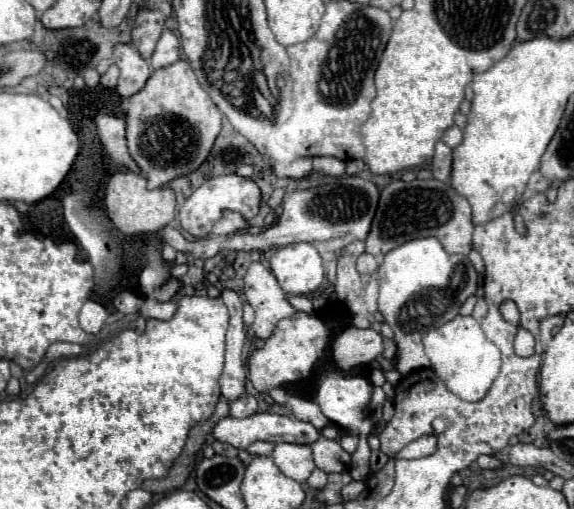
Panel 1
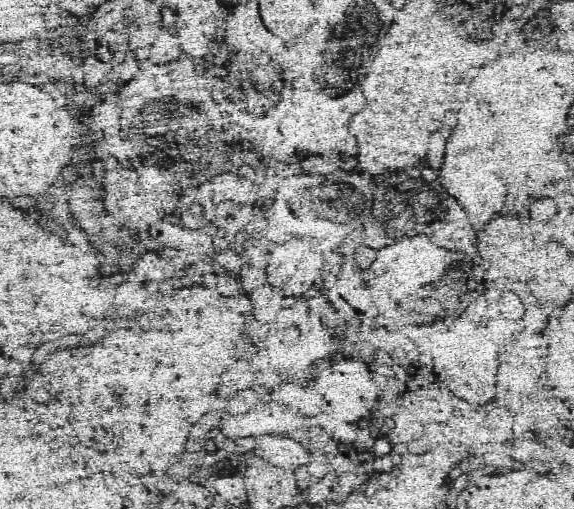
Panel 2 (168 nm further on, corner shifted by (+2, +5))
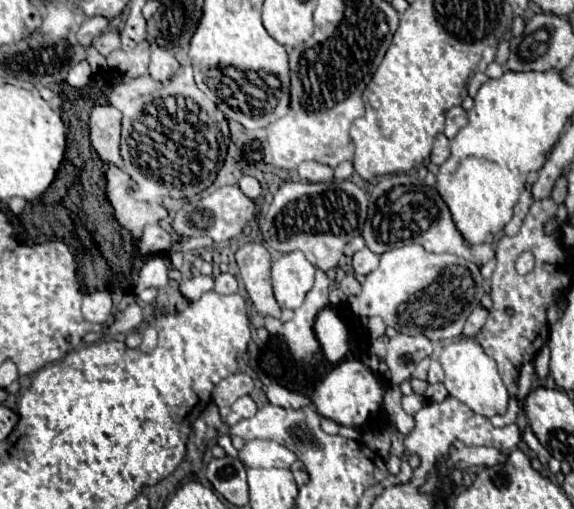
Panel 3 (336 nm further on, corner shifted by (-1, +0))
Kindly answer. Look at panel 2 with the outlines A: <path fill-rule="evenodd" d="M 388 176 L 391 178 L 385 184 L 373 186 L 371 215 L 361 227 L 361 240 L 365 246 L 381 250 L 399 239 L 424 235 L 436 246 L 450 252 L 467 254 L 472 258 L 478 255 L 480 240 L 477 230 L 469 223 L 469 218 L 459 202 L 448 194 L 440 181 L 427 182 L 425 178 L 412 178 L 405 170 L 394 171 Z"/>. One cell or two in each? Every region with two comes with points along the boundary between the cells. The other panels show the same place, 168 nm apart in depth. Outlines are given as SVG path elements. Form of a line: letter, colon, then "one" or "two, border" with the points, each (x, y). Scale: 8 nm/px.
A: one

